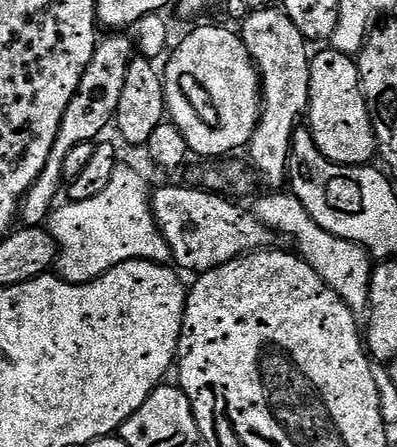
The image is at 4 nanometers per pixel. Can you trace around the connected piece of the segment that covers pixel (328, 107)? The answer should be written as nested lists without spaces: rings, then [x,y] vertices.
[[[326,49],[310,58],[309,68],[311,89],[307,127],[313,132],[315,145],[333,163],[349,167],[372,164],[377,155],[377,138],[373,132],[373,117],[361,92],[361,74],[354,56]]]

